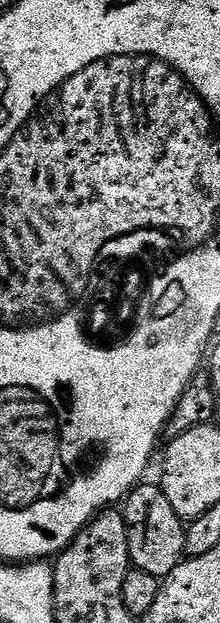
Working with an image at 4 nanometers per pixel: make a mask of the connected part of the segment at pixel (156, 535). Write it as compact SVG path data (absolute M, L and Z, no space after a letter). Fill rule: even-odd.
M141 483L130 489L123 502L129 532L129 559L132 568L164 579L171 571L175 571L175 567L180 565L185 557L186 522L182 521L179 515L175 515L160 484L145 484Z

